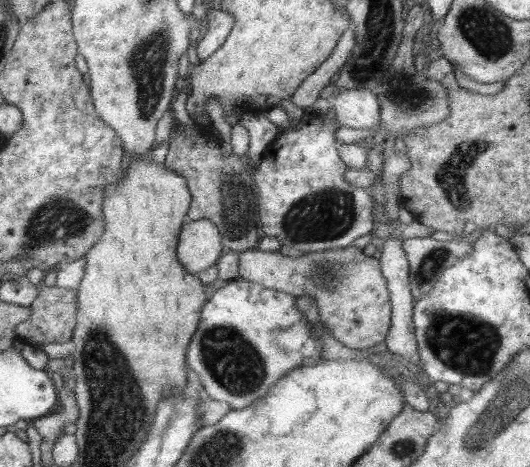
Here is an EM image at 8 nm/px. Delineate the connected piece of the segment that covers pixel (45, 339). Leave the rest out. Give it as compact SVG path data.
M53 278L43 281L38 287L39 292L34 303L29 307L28 320L16 325L16 339L34 349L43 350L43 347L52 343L70 345L73 328L77 323L77 292L72 289L62 289L52 284Z

